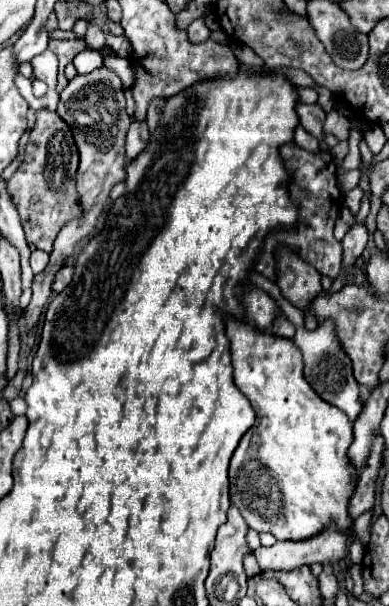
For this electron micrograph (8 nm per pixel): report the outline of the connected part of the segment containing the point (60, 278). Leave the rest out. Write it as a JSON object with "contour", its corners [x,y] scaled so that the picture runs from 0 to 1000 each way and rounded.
{"contour":[[[177,437],[157,441],[157,444],[141,450],[141,460],[136,460],[136,467],[131,467],[131,477],[136,477],[141,483],[157,483],[157,480],[183,467],[183,454],[188,454],[188,441],[177,441]]]}

